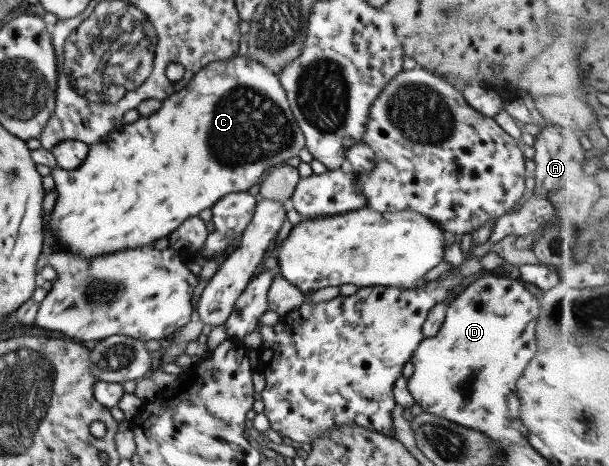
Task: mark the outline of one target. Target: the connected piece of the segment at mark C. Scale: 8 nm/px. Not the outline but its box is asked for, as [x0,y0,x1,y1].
[48,55,305,259]

